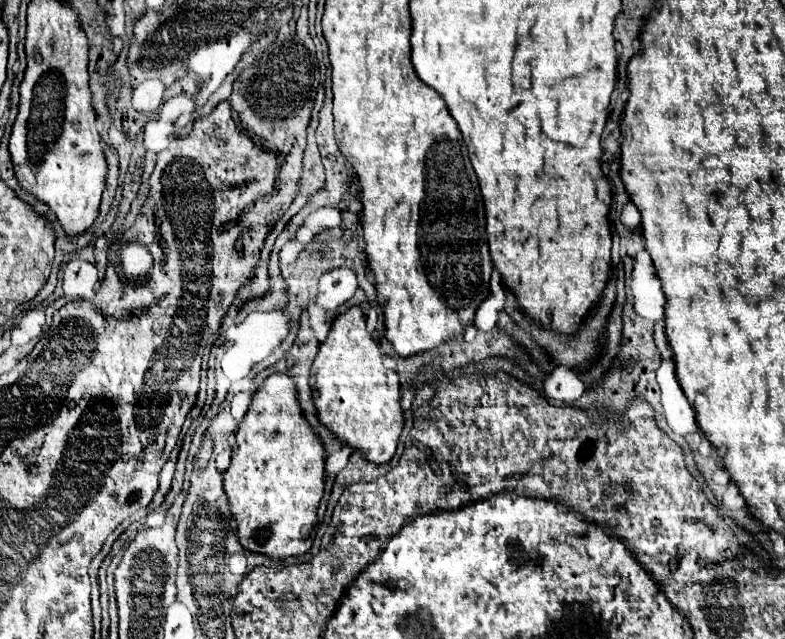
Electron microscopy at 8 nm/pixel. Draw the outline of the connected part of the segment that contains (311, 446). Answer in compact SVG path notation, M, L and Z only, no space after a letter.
M280 372L270 374L262 388L254 392L252 404L236 430L232 460L224 472L224 490L230 500L232 516L238 522L238 538L246 550L268 556L296 556L310 550L312 544L306 542L316 526L316 510L324 492L324 458L324 442L304 418L292 376Z

